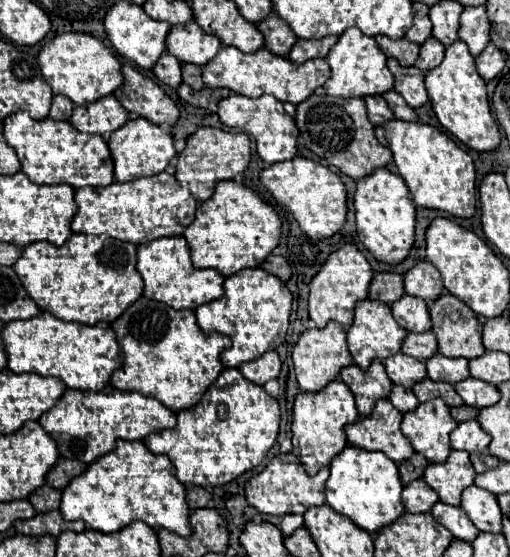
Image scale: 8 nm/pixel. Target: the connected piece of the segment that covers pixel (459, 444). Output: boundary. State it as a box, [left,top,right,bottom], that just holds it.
[450,420,490,452]

